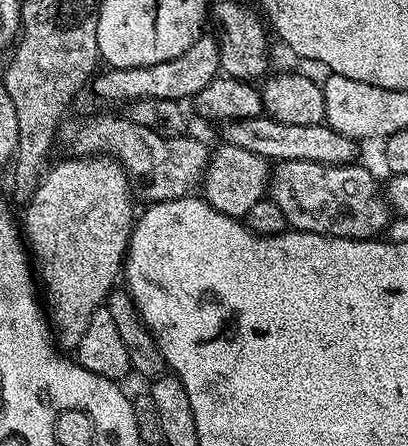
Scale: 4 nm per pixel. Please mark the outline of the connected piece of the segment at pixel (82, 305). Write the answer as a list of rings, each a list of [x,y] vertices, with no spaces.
[[[68,156],[65,162],[58,163],[53,170],[51,167],[45,173],[34,196],[23,207],[22,234],[34,263],[35,277],[42,287],[42,298],[46,303],[55,341],[65,351],[75,351],[90,324],[90,316],[94,316],[94,312],[105,305],[108,295],[121,277],[128,242],[132,239],[132,202],[132,183],[116,159],[107,156]]]

